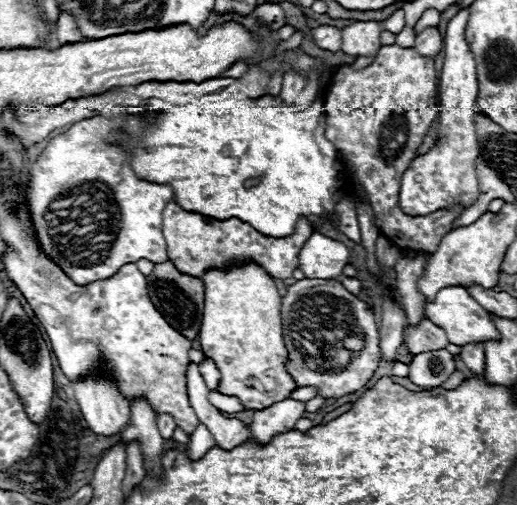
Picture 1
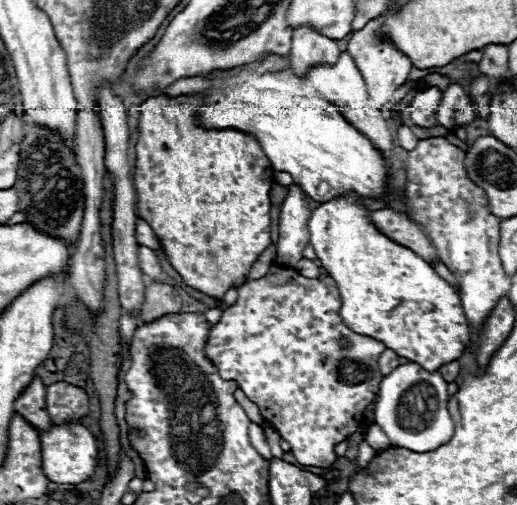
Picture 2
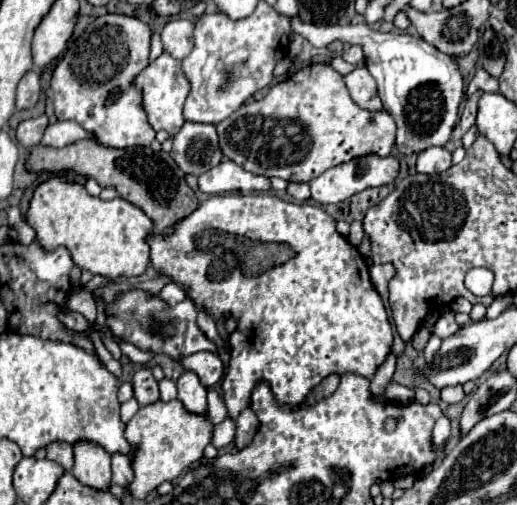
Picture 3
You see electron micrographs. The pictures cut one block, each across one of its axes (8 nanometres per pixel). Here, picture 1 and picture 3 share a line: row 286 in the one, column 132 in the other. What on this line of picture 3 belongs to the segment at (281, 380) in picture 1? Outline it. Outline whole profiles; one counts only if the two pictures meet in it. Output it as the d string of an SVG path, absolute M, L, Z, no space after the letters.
M50 178L34 192L28 210L28 224L36 230L36 240L44 250L66 246L76 266L104 278L140 276L150 266L150 248L146 238L154 234L154 224L140 208L124 198L104 202L90 196L80 184Z

